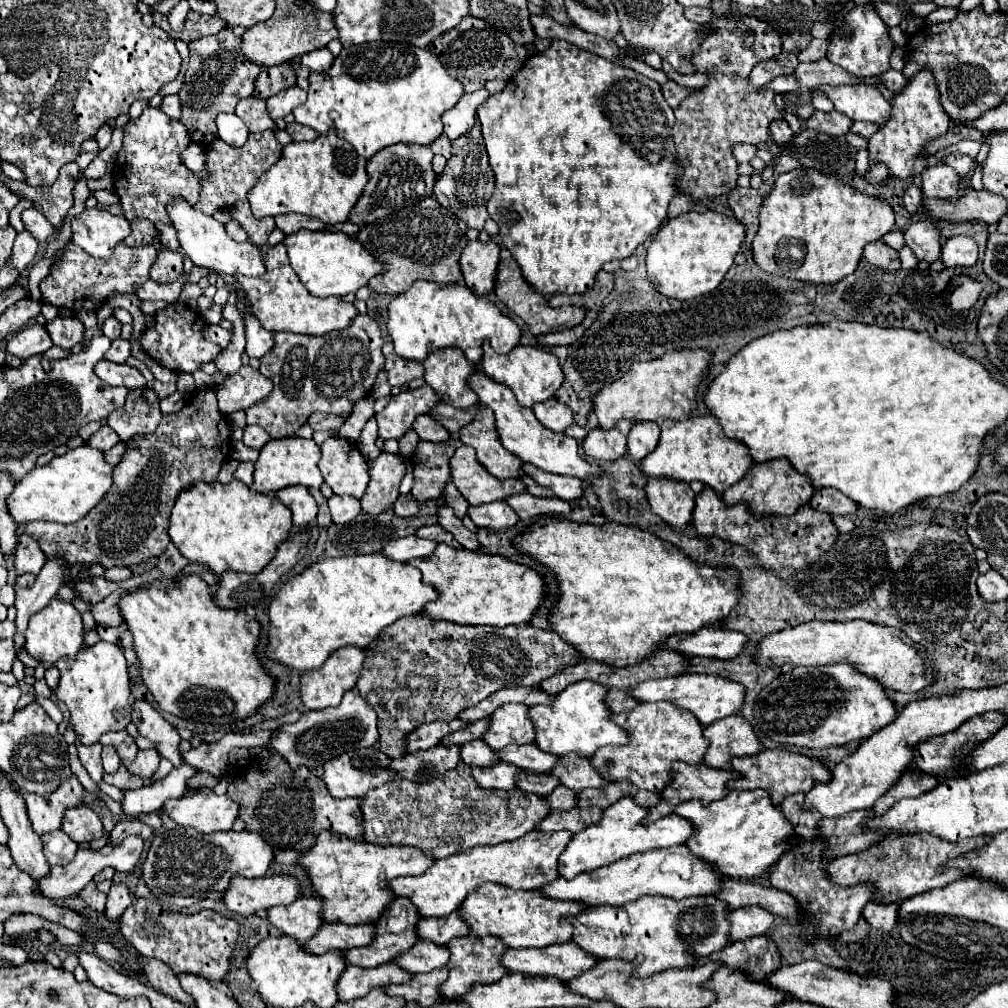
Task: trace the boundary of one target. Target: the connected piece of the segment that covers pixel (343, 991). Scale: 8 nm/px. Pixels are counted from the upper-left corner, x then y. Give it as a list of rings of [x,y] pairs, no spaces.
[[[386,963],[374,969],[362,969],[348,965],[342,977],[338,979],[338,997],[340,1001],[352,1001],[364,997],[372,987],[386,987],[390,983],[408,983],[412,973],[396,967],[396,963]]]

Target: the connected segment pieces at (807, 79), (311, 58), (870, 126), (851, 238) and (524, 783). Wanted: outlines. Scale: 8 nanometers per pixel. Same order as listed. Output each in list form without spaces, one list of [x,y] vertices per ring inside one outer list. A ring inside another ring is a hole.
[[[820,59],[814,63],[800,63],[800,67],[794,71],[796,83],[800,89],[814,89],[818,85],[844,85],[844,83],[862,83],[864,79],[848,75],[838,65],[830,63],[828,59]]]
[[[316,49],[316,51],[310,51],[308,55],[302,55],[300,57],[302,65],[308,67],[310,71],[326,71],[328,67],[332,67],[334,63],[334,55],[330,53],[330,49]]]
[[[856,121],[854,125],[852,125],[852,133],[856,133],[856,135],[860,135],[860,137],[870,137],[872,133],[876,131],[876,125],[874,123],[864,123],[864,121]]]
[[[792,169],[776,177],[770,187],[762,207],[760,207],[760,229],[754,237],[752,251],[754,261],[768,273],[780,277],[792,277],[810,283],[836,283],[846,275],[854,273],[858,261],[862,259],[862,249],[866,243],[880,241],[894,227],[894,209],[886,199],[870,197],[834,175],[822,175],[816,169]],[[794,239],[804,241],[804,247],[794,247]]]
[[[522,771],[518,777],[516,787],[522,791],[530,791],[530,793],[538,793],[538,795],[550,795],[560,783],[556,783],[556,779],[552,779],[552,775],[548,773],[532,773],[532,771]]]

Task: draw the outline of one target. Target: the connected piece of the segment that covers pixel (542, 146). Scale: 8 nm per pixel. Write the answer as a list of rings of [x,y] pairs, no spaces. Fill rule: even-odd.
[[[554,39],[552,45],[544,53],[534,53],[530,59],[524,61],[522,69],[508,81],[506,89],[502,93],[490,95],[484,105],[480,105],[478,111],[480,123],[482,123],[482,137],[484,145],[490,157],[490,167],[494,171],[496,187],[492,197],[486,203],[488,215],[498,223],[500,231],[500,245],[506,247],[516,263],[520,265],[520,271],[524,279],[530,283],[530,287],[544,295],[584,295],[592,289],[592,283],[596,279],[596,273],[602,269],[604,263],[614,259],[626,259],[634,253],[638,245],[642,245],[654,231],[660,229],[660,225],[668,219],[668,203],[678,193],[678,181],[682,177],[682,165],[678,163],[678,153],[672,139],[672,125],[674,125],[674,111],[666,103],[662,89],[656,81],[636,73],[630,67],[616,65],[612,61],[606,61],[598,55],[592,55],[584,49],[578,49],[576,45]]]

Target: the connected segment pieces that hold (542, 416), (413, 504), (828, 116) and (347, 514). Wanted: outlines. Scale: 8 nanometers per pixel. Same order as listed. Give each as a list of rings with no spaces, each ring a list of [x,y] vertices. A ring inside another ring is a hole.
[[[554,397],[544,403],[536,403],[532,407],[532,411],[538,417],[538,421],[542,425],[546,425],[548,429],[552,429],[554,433],[564,433],[566,427],[570,427],[574,423],[572,409]]]
[[[400,495],[400,497],[398,497],[398,501],[396,501],[396,505],[394,505],[392,509],[396,511],[396,515],[400,515],[400,517],[408,517],[408,515],[418,513],[418,511],[420,511],[420,505],[418,505],[418,501],[416,501],[416,499]]]
[[[814,111],[812,117],[806,121],[804,129],[814,129],[814,131],[824,131],[828,135],[844,135],[852,125],[852,119],[842,115],[840,111]]]
[[[332,495],[328,499],[328,507],[332,513],[332,521],[346,525],[350,521],[354,521],[354,517],[360,513],[360,501],[354,497],[340,497],[340,495]]]

